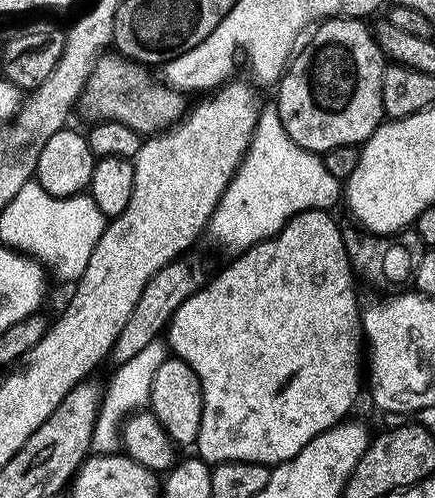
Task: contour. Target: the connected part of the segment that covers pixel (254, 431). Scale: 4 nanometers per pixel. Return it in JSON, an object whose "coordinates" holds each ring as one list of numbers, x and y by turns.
{"coordinates":[[304,211,299,213,279,234,265,239,255,246,236,256,234,263,229,263,217,276,210,278,205,286,197,291,183,305,167,324,167,347,176,358,187,361,187,365,197,375,201,383,203,397,203,413,195,444,196,454,210,465,230,463,231,461,247,461,248,463,264,463,276,465,286,463,307,441,319,437,327,429,337,426,346,418,345,415,353,407,357,399,357,390,363,387,363,311,357,308,357,291,353,288,355,276,353,266,349,264,347,249,343,245,341,227,332,219,329,211]]}

